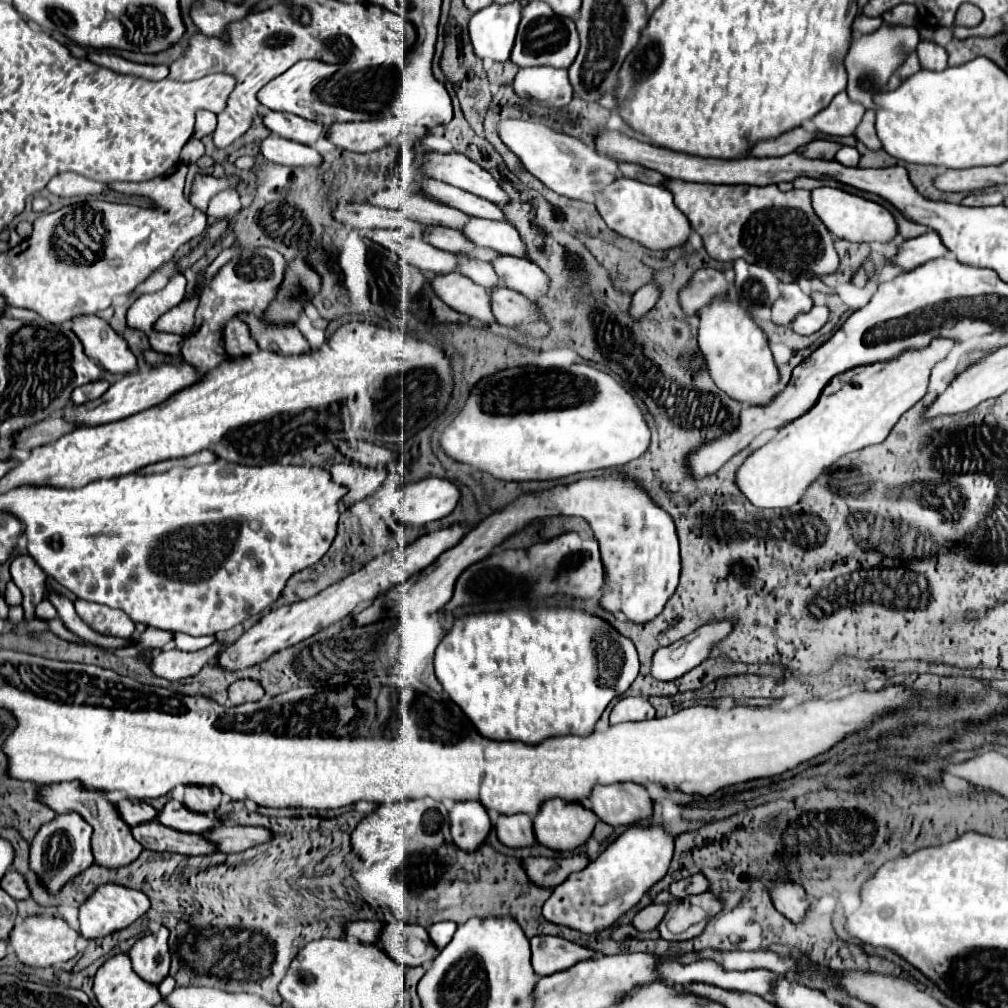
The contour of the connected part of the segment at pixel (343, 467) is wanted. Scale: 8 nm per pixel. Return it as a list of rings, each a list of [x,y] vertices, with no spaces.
[[[334,464],[330,468],[330,474],[336,484],[342,484],[348,488],[348,494],[342,498],[344,508],[350,508],[352,504],[368,498],[382,484],[378,482],[380,478],[376,478],[376,472],[372,472],[362,464]]]

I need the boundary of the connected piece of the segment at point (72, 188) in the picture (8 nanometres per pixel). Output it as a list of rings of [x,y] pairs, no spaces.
[[[66,172],[58,174],[50,180],[48,190],[56,196],[78,196],[78,194],[104,194],[108,190],[108,184],[94,182],[90,178]]]

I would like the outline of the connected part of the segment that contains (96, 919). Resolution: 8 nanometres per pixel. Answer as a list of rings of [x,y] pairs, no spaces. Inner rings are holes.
[[[100,884],[94,888],[94,892],[82,902],[80,906],[80,932],[84,938],[102,938],[106,934],[112,934],[116,930],[122,930],[130,926],[136,918],[140,918],[150,908],[150,900],[132,888],[126,888],[122,884]]]

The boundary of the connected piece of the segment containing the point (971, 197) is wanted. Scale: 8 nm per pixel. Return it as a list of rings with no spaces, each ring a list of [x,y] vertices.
[[[978,190],[974,194],[968,194],[962,204],[964,206],[996,206],[1004,202],[1004,194],[998,190]]]

